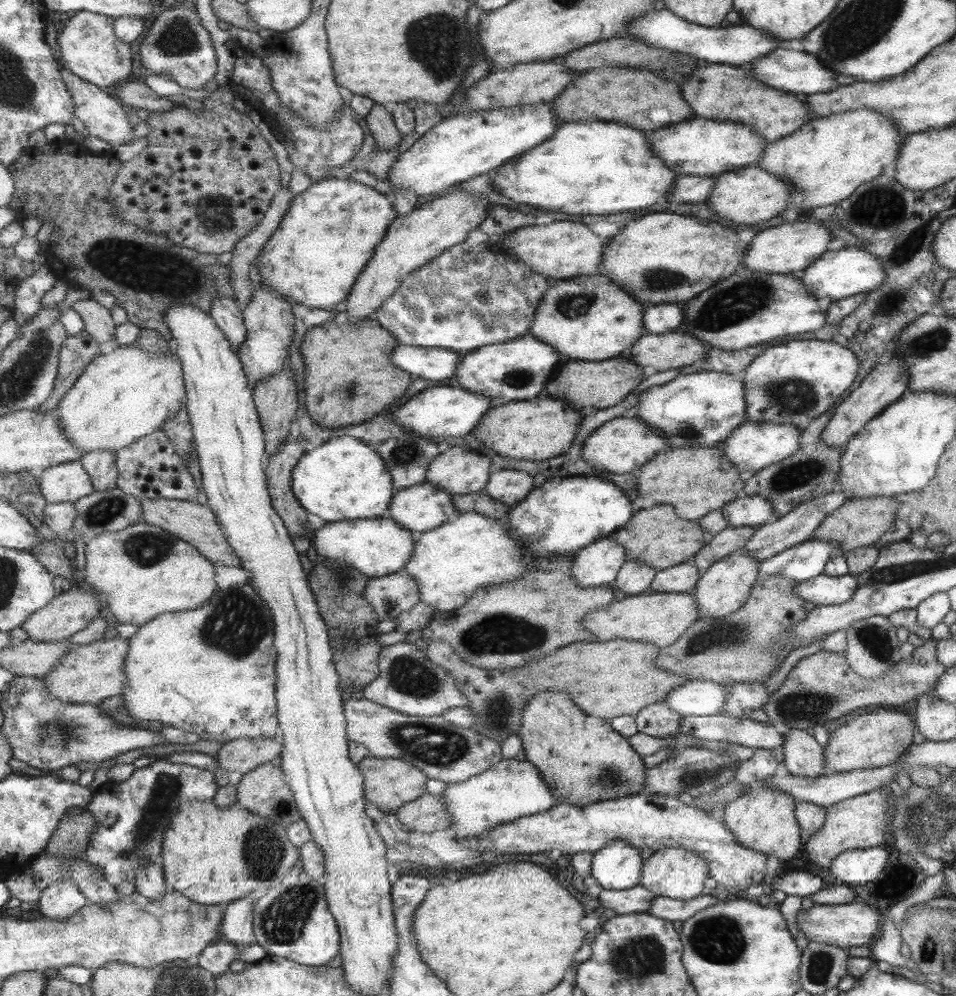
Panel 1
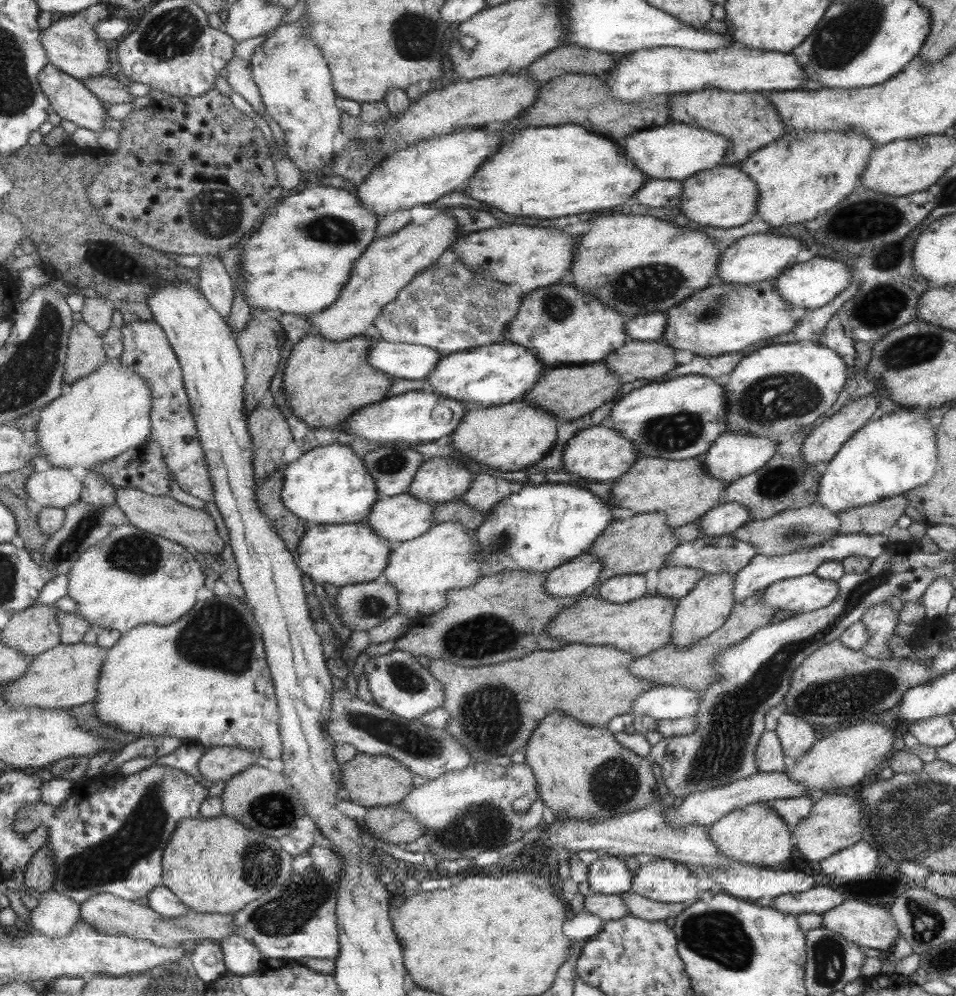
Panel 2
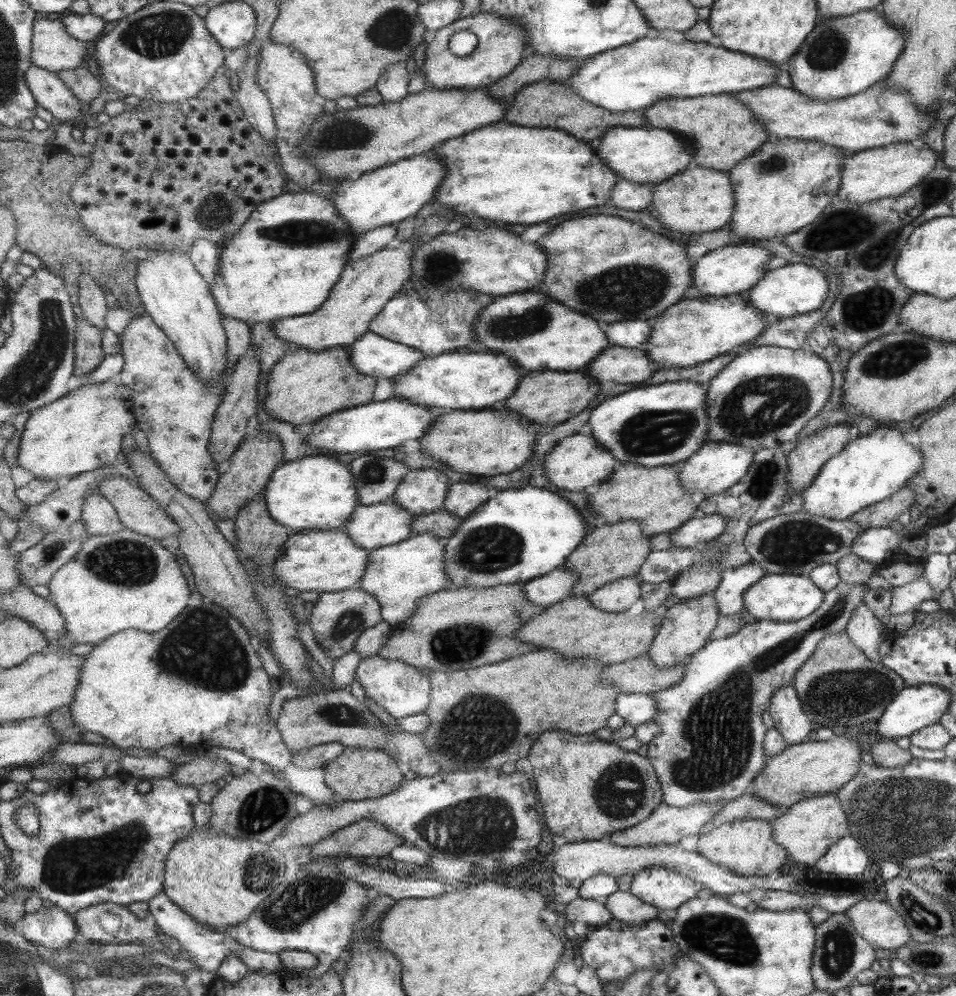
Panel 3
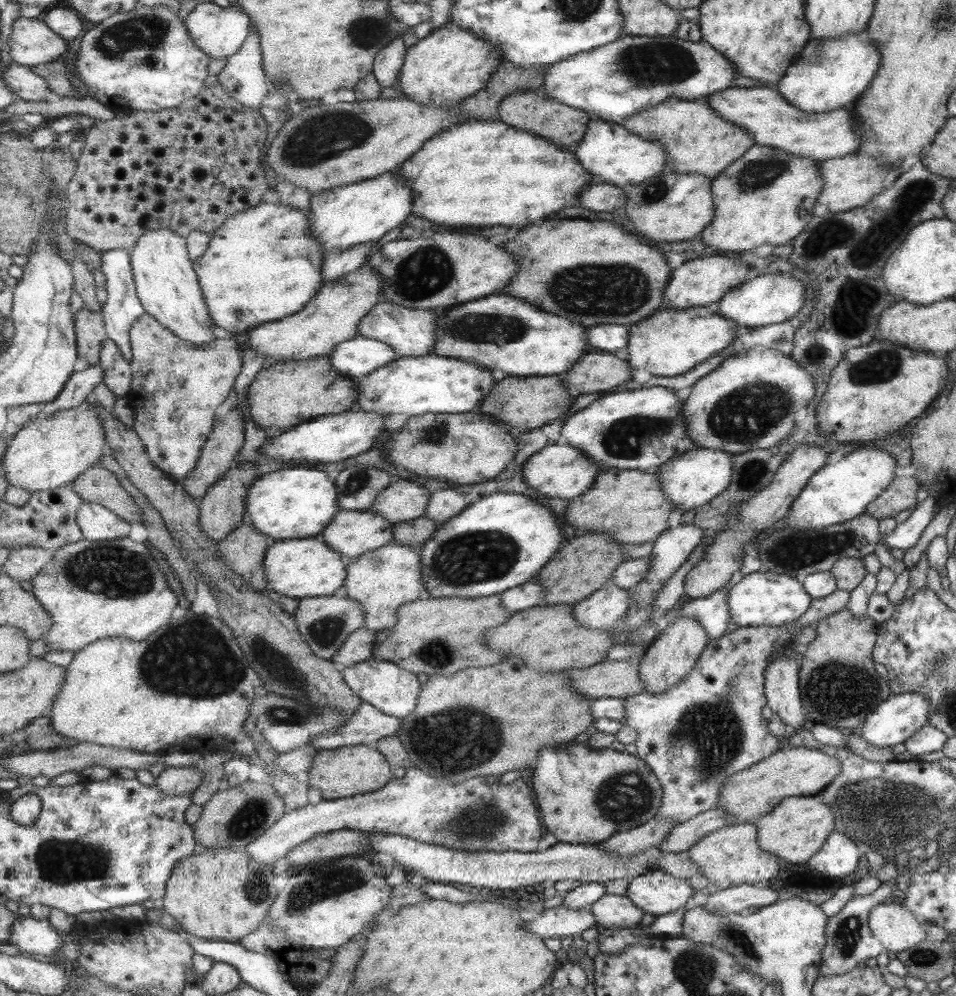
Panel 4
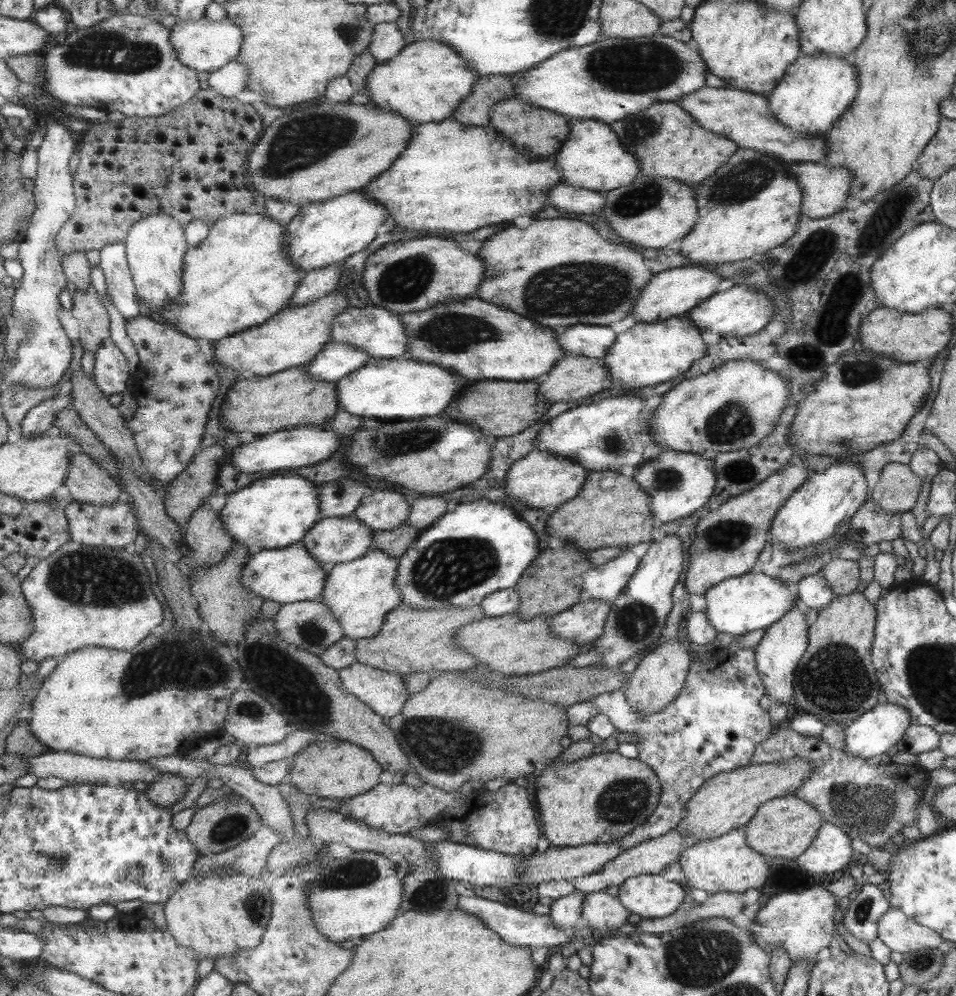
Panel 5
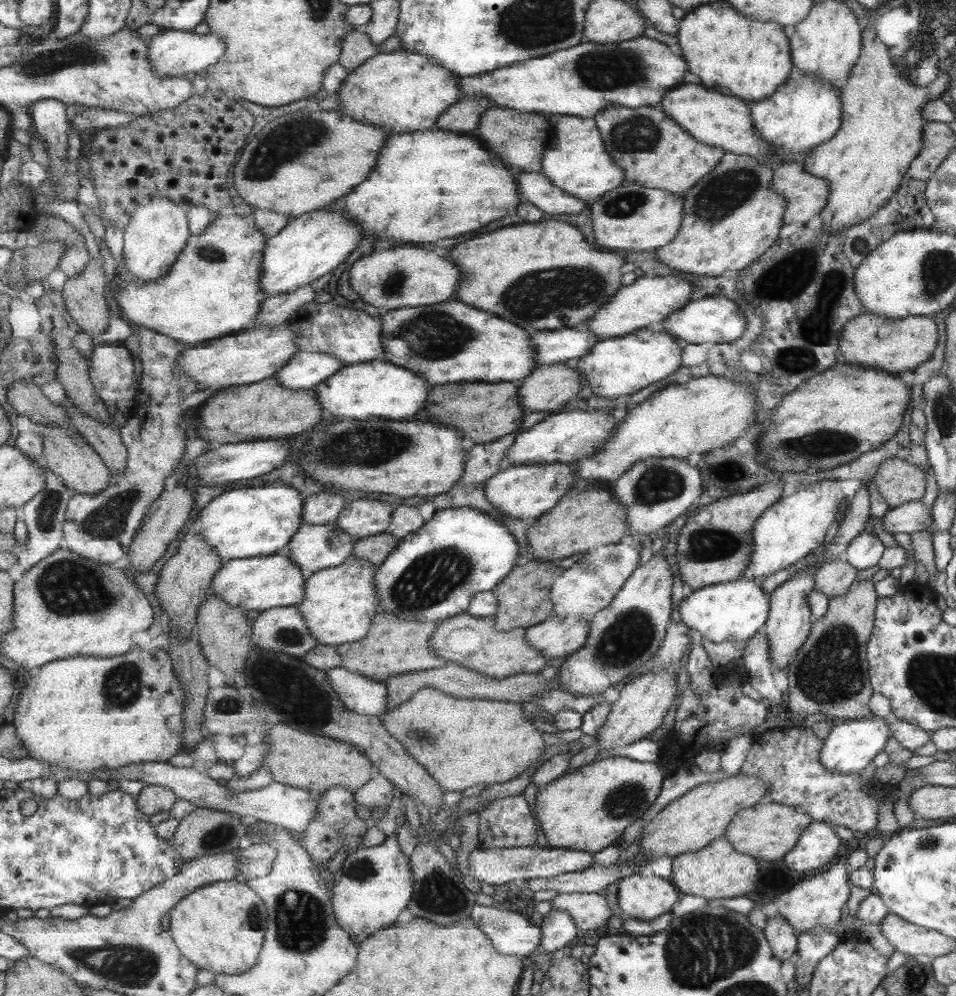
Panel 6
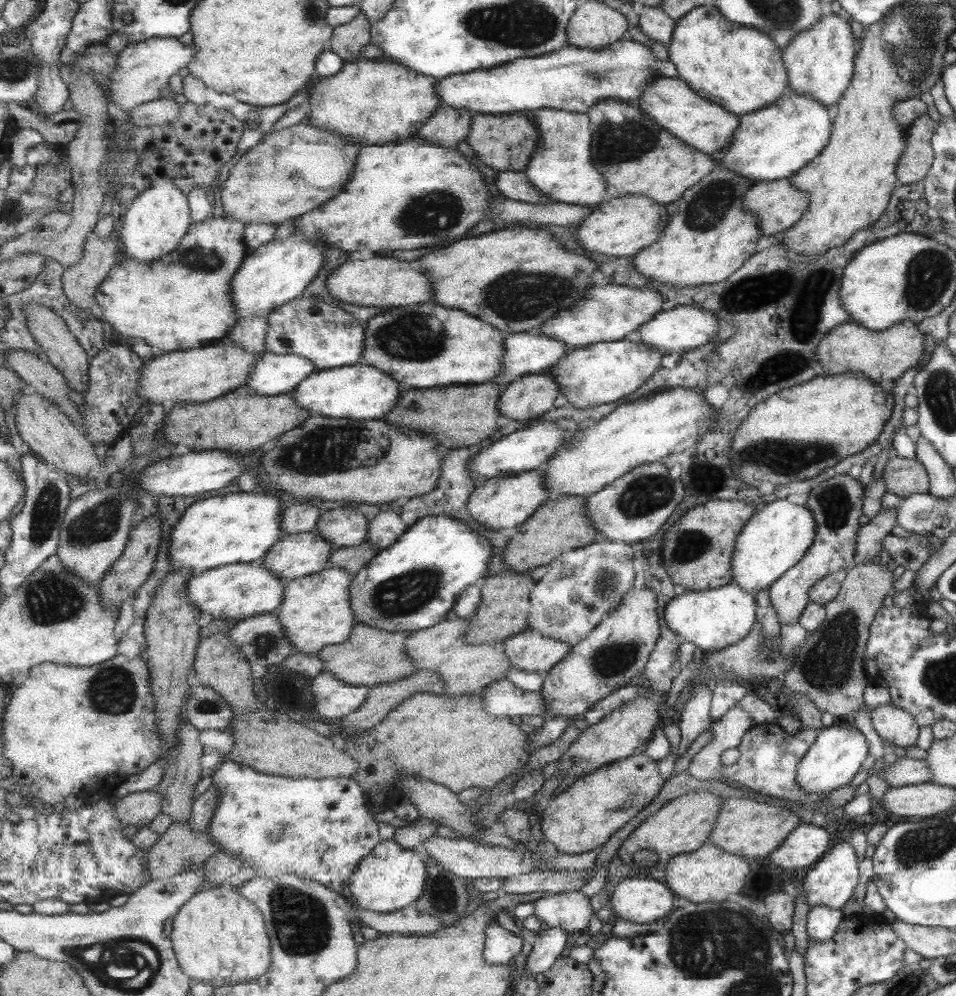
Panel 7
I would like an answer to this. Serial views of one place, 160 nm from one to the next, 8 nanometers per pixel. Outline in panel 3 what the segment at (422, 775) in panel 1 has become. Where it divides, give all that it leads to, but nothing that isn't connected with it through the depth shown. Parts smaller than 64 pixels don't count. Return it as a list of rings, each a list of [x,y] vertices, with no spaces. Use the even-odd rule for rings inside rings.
[[[347,747],[341,756],[323,766],[325,783],[344,801],[374,799],[390,795],[405,782],[404,767],[386,752],[371,748]]]

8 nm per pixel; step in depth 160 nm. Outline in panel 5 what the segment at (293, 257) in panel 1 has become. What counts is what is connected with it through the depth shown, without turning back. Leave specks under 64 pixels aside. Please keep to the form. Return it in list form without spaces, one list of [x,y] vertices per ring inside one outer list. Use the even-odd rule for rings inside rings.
[[[233,213],[230,216],[219,219],[216,223],[211,225],[209,236],[195,248],[190,248],[186,254],[186,267],[183,272],[183,288],[182,295],[179,295],[166,309],[163,309],[158,317],[162,321],[170,324],[173,328],[177,328],[187,336],[199,340],[199,338],[205,338],[205,340],[213,340],[214,342],[226,339],[241,331],[246,331],[251,327],[261,326],[266,320],[269,320],[273,315],[277,315],[283,308],[290,306],[290,298],[293,296],[295,289],[301,282],[303,272],[299,269],[299,266],[295,265],[291,261],[291,256],[286,254],[286,227],[282,226],[278,222],[275,222],[268,214],[249,214],[249,213]]]

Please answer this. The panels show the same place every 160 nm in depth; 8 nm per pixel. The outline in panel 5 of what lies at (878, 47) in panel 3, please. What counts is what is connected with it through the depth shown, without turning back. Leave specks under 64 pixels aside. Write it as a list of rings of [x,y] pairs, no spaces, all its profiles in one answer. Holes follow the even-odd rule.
[[[830,53],[799,54],[786,68],[786,74],[773,92],[766,97],[769,111],[793,133],[808,133],[811,136],[829,132],[843,112],[849,110],[858,92],[857,68],[849,60],[850,57],[842,58]]]

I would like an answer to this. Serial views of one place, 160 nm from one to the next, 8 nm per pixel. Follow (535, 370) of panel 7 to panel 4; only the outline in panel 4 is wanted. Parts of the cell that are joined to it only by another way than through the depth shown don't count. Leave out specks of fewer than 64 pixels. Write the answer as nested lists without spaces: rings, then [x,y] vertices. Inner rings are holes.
[[[620,324],[595,325],[586,327],[586,338],[589,340],[589,350],[599,353],[614,353],[619,348],[625,348],[628,329]]]

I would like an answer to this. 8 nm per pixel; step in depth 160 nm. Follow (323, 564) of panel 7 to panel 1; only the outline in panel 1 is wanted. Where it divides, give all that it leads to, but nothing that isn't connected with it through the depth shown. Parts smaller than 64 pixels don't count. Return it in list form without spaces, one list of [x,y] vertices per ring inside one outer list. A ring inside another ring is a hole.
[[[425,482],[396,492],[388,515],[420,536],[453,520],[458,512],[453,494]]]

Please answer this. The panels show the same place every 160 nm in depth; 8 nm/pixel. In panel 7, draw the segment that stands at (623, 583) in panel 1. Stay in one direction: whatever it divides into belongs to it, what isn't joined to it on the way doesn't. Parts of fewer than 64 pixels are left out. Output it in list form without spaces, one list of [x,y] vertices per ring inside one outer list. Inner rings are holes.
[[[531,630],[509,638],[505,645],[506,655],[515,664],[515,669],[543,675],[549,674],[570,652],[567,642],[547,639],[543,633]]]

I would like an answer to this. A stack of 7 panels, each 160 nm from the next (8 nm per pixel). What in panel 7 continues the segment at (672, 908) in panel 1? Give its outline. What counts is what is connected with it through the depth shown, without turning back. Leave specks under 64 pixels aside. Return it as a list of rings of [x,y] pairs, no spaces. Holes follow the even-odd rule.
[[[580,891],[548,894],[533,903],[537,919],[550,928],[562,928],[565,932],[583,930],[591,918],[589,900]]]

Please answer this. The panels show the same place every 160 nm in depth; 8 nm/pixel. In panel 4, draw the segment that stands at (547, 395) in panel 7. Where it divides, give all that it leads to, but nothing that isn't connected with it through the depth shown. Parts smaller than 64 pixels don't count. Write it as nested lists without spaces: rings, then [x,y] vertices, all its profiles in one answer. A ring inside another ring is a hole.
[[[587,352],[559,376],[570,396],[595,394],[629,380],[630,365],[613,353]]]

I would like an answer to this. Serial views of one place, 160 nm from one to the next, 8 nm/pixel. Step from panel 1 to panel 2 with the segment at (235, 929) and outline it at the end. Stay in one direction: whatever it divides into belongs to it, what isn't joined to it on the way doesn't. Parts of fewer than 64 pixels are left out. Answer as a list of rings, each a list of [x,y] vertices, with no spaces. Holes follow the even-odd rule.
[[[230,936],[221,942],[228,971],[237,976],[249,976],[258,970],[264,956],[252,942],[240,936]]]

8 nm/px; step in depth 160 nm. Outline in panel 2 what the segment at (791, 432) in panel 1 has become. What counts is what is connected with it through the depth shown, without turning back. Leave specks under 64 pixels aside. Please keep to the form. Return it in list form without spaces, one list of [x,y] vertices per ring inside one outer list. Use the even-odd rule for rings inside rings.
[[[725,430],[714,440],[705,455],[699,457],[699,461],[701,461],[705,473],[709,473],[715,480],[721,480],[722,484],[726,486],[734,480],[741,479],[742,476],[757,471],[771,458],[775,451],[777,451],[777,442],[774,442],[774,440]]]

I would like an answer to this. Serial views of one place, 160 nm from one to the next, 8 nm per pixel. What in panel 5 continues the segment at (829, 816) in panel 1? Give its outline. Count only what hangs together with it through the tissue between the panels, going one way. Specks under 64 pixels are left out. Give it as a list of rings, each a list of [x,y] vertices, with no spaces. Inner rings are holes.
[[[791,794],[763,803],[755,811],[753,818],[742,828],[745,829],[747,845],[755,852],[763,853],[769,858],[781,856],[781,858],[794,859],[815,840],[818,828],[822,826],[823,822],[821,813],[813,805],[807,804],[806,801],[799,800]]]

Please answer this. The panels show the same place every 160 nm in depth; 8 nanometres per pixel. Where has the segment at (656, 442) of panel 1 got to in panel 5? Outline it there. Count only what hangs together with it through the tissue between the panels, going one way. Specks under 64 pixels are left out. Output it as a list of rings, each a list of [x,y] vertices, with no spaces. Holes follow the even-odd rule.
[[[533,449],[526,457],[511,465],[506,478],[506,493],[531,508],[554,509],[574,498],[581,490],[589,470],[555,452]]]

